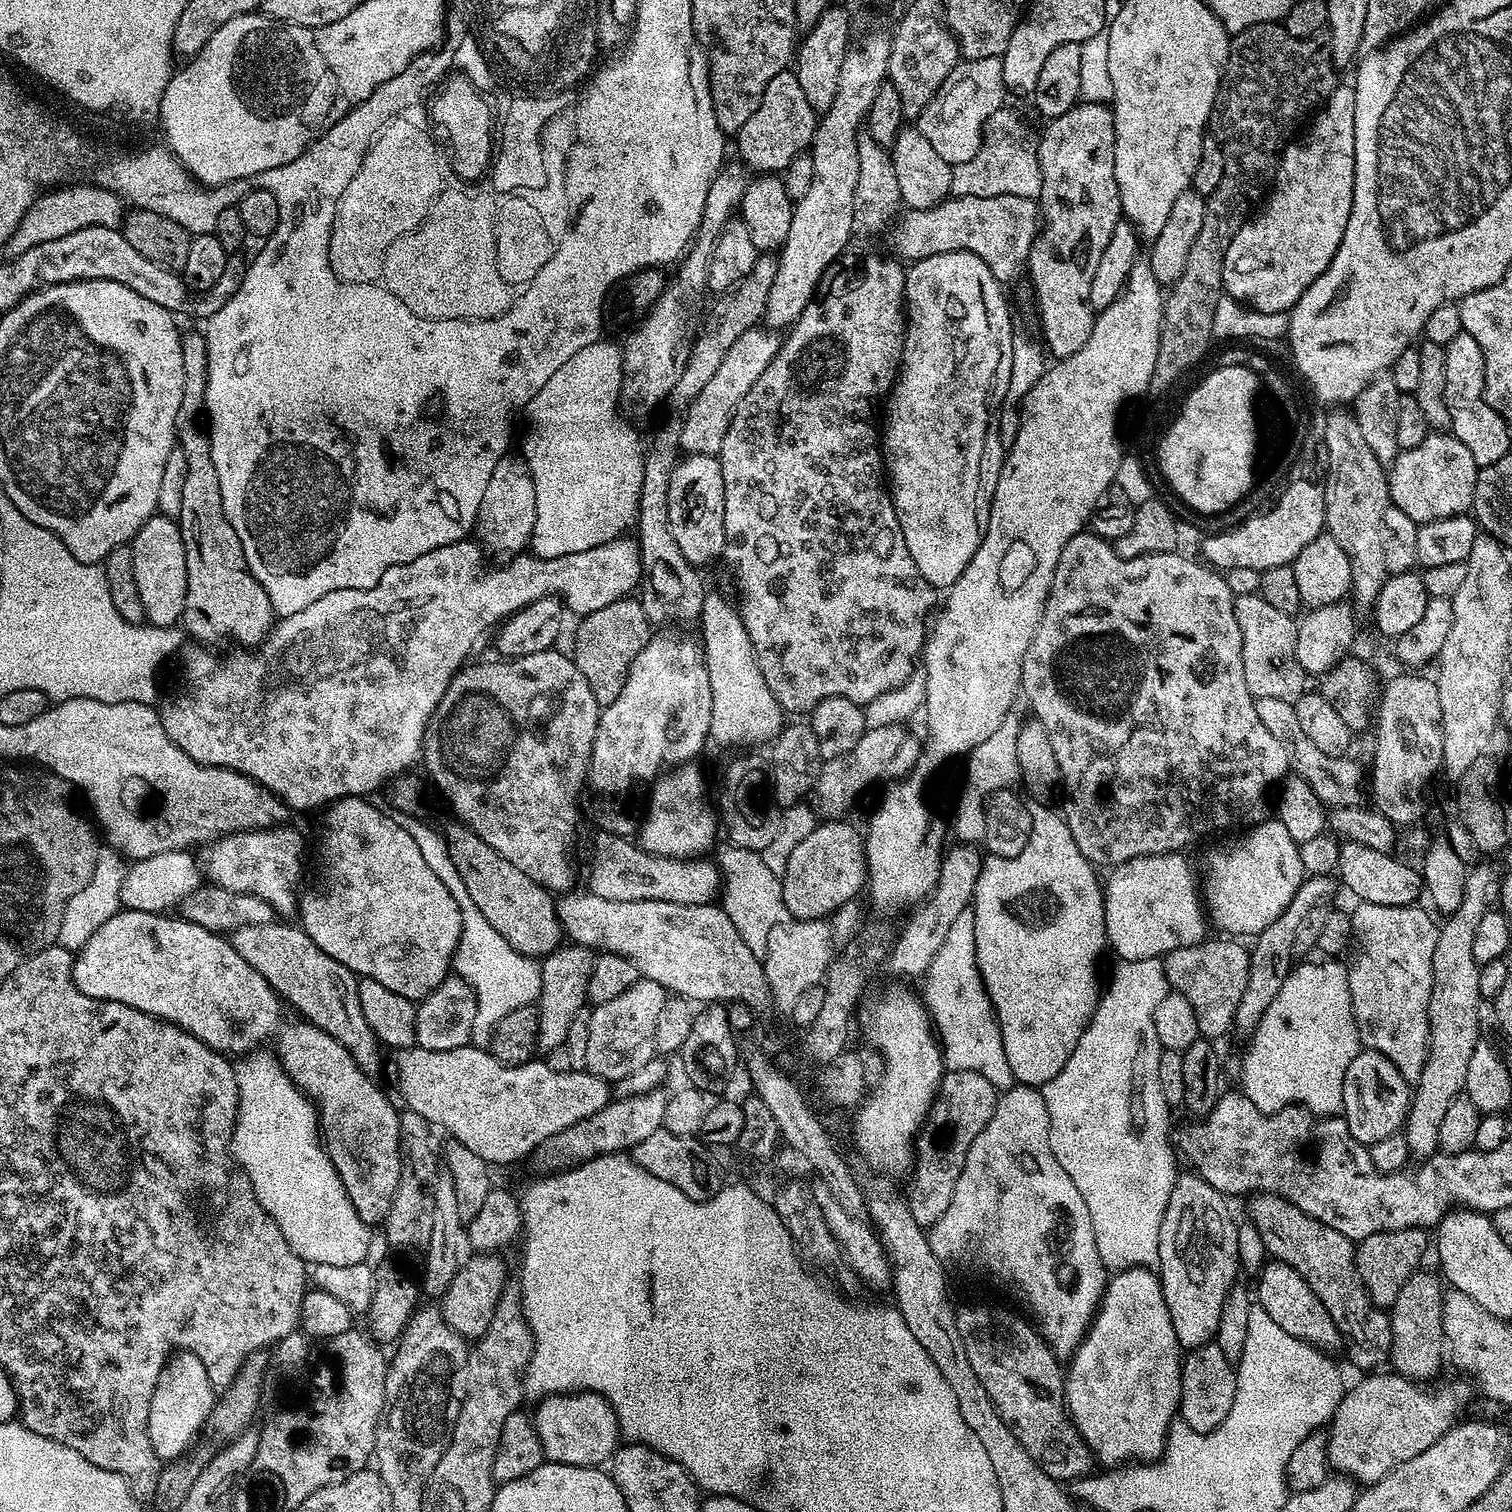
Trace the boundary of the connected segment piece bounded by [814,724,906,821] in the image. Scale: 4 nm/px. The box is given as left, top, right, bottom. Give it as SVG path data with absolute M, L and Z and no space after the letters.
M898 724L889 728L870 728L862 734L862 738L858 738L854 750L846 750L846 754L833 760L824 760L814 785L815 811L825 821L847 817L847 812L859 798L860 792L866 791L880 775L889 771L890 762L899 751L899 744L903 742L905 735L905 729Z

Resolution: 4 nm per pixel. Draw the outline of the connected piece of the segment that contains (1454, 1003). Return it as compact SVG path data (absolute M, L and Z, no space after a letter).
M1480 864L1475 869L1474 867L1469 871L1466 878L1466 890L1464 891L1464 901L1462 906L1458 906L1458 910L1454 910L1445 920L1445 924L1439 925L1436 933L1436 945L1434 946L1434 962L1432 963L1432 989L1430 990L1430 1002L1428 1003L1428 1057L1422 1066L1420 1077L1414 1081L1414 1091L1410 1096L1410 1103L1408 1106L1408 1118L1404 1121L1403 1133L1406 1138L1406 1146L1408 1147L1409 1157L1415 1158L1417 1161L1423 1162L1429 1156L1437 1155L1439 1149L1439 1127L1442 1126L1442 1120L1446 1115L1446 1110L1449 1110L1451 1104L1464 1091L1464 1083L1466 1082L1466 1066L1469 1065L1470 1056L1474 1054L1477 1044L1481 1043L1482 1036L1480 1036L1480 972L1482 972L1481 965L1474 962L1474 930L1478 930L1478 922L1482 922L1482 918L1490 910L1490 906L1497 903L1500 895L1500 881L1502 879L1501 873L1496 872L1488 864Z

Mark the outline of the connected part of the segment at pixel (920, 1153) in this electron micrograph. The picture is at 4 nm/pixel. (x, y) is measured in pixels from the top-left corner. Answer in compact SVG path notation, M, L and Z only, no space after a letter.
M948 1070L941 1076L939 1093L932 1102L930 1122L921 1127L914 1141L916 1177L912 1180L910 1207L921 1226L936 1224L938 1218L946 1214L950 1198L954 1198L954 1186L958 1182L958 1174L962 1174L966 1154L974 1138L978 1138L986 1122L990 1122L997 1099L998 1089L986 1082L982 1074L974 1074L974 1070Z

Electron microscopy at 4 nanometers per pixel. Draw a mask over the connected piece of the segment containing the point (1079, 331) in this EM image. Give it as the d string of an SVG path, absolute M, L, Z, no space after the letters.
M1087 102L1077 103L1076 107L1066 110L1058 118L1048 120L1045 123L1044 133L1038 136L1038 162L1042 166L1042 190L1038 201L1038 212L1042 217L1036 240L1032 243L1032 249L1028 255L1026 265L1027 275L1032 275L1032 288L1036 291L1036 308L1040 311L1040 328L1044 331L1044 340L1048 348L1053 352L1056 360L1065 360L1072 354L1078 354L1082 346L1086 346L1086 338L1090 338L1090 330L1094 313L1090 306L1090 282L1094 278L1094 269L1098 267L1106 246L1110 243L1110 234L1114 234L1114 226L1122 218L1120 211L1120 195L1118 194L1118 182L1114 178L1114 142L1116 141L1116 118L1111 107L1105 104L1089 104Z

